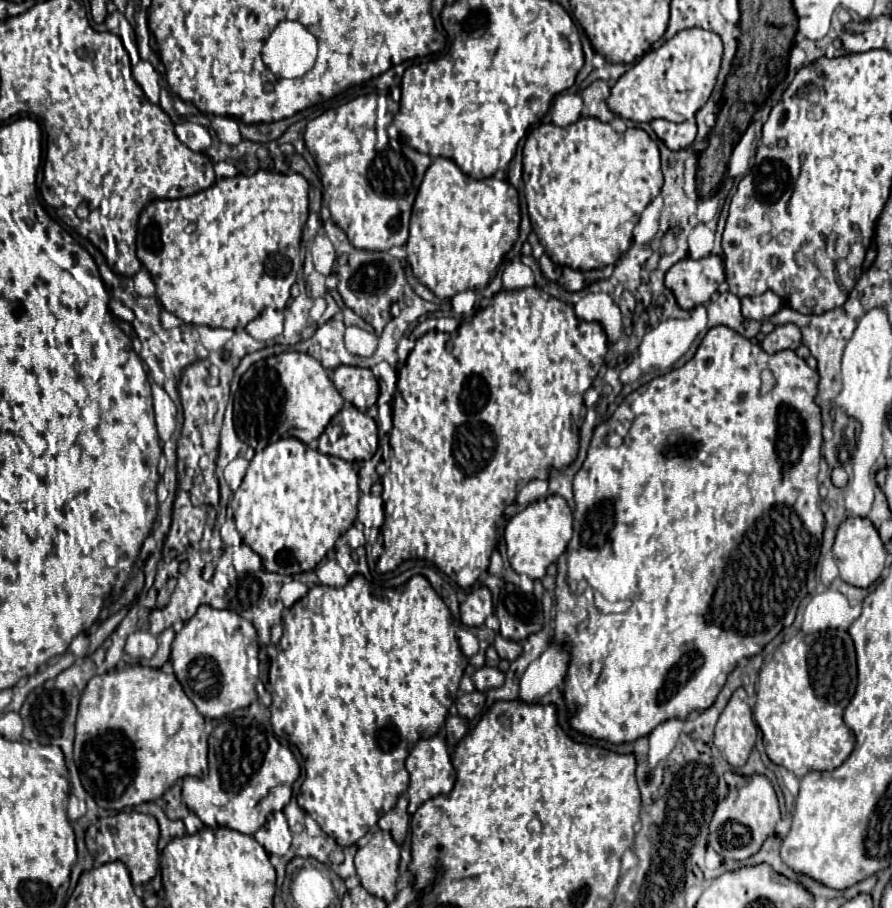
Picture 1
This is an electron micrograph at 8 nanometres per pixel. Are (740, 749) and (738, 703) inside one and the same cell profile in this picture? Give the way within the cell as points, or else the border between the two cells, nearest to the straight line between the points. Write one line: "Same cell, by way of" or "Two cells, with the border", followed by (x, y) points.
Same cell, by way of (732, 745), (728, 731), (728, 714)

